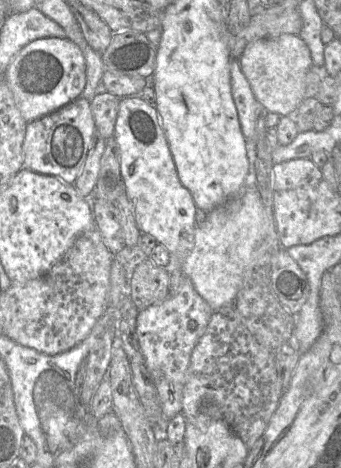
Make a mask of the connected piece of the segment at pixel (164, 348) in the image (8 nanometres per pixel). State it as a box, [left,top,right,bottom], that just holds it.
[138,276,213,421]

